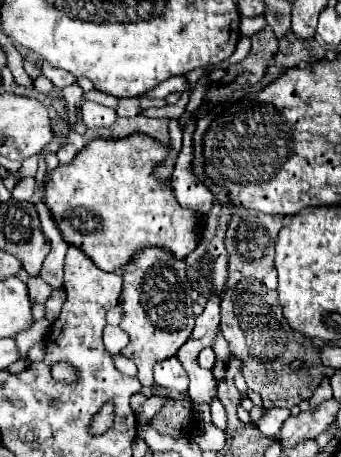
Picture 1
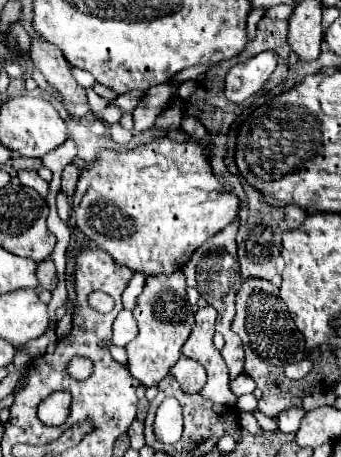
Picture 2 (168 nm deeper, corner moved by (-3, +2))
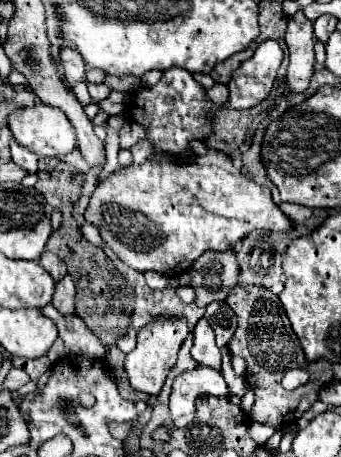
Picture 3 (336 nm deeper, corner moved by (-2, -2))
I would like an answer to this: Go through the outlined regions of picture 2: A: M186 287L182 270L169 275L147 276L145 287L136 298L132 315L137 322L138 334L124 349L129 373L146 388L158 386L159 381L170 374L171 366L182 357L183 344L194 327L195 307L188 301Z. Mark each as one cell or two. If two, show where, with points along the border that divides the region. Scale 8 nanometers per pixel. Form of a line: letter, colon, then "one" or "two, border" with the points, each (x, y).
A: one

